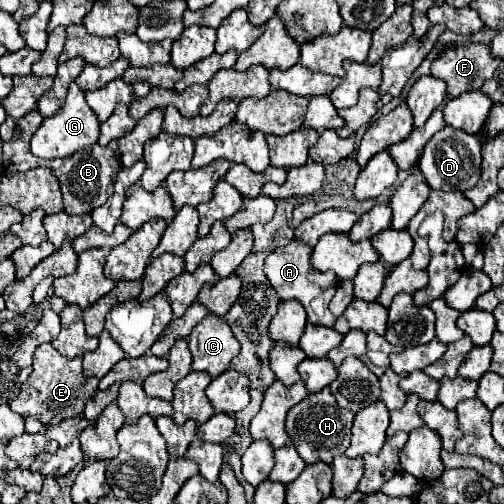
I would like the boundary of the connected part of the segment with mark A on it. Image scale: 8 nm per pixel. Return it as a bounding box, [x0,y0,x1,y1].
[263,238,337,326]

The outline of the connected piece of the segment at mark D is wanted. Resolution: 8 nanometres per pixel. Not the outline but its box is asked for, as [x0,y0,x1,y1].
[417,126,483,192]

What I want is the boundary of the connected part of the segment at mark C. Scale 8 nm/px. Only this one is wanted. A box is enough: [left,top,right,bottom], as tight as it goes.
[189,314,239,378]

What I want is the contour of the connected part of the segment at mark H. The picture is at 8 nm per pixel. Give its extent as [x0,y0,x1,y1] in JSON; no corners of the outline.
[285,386,355,464]

